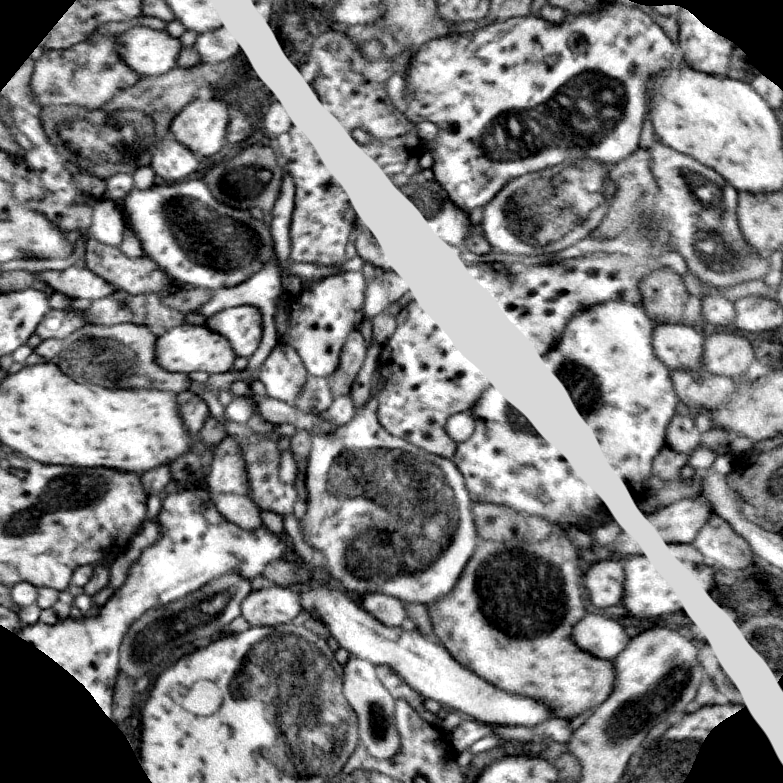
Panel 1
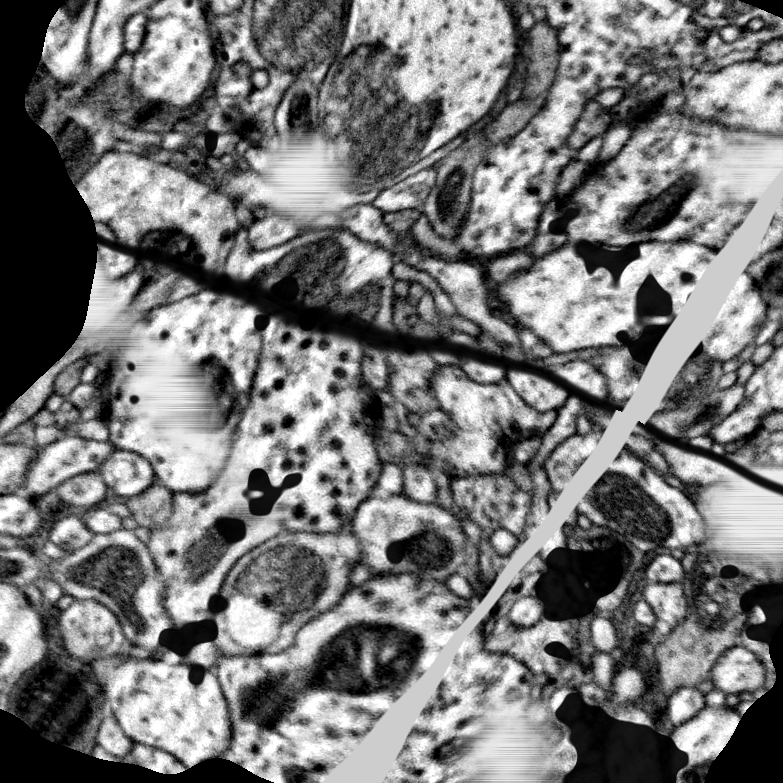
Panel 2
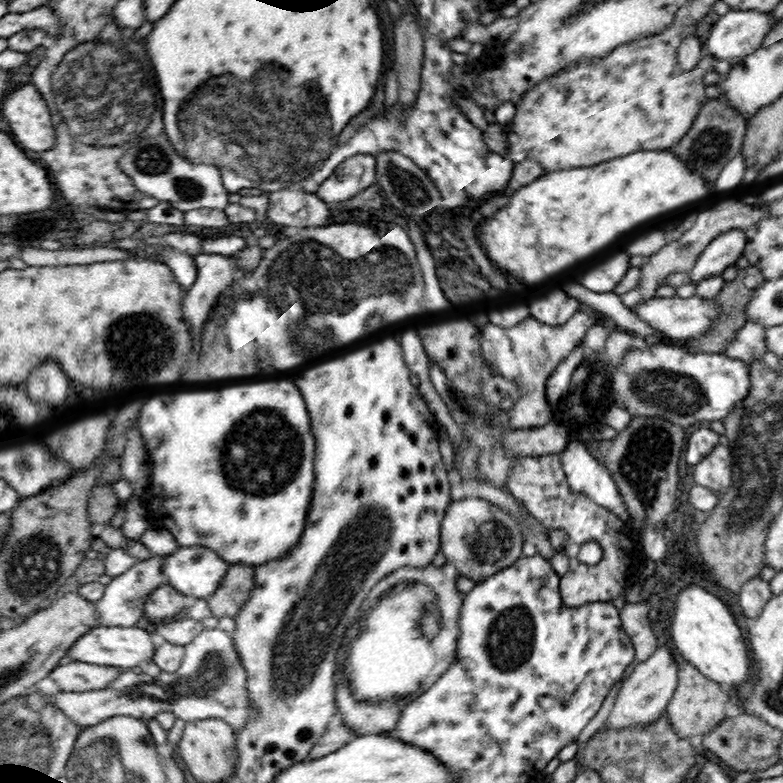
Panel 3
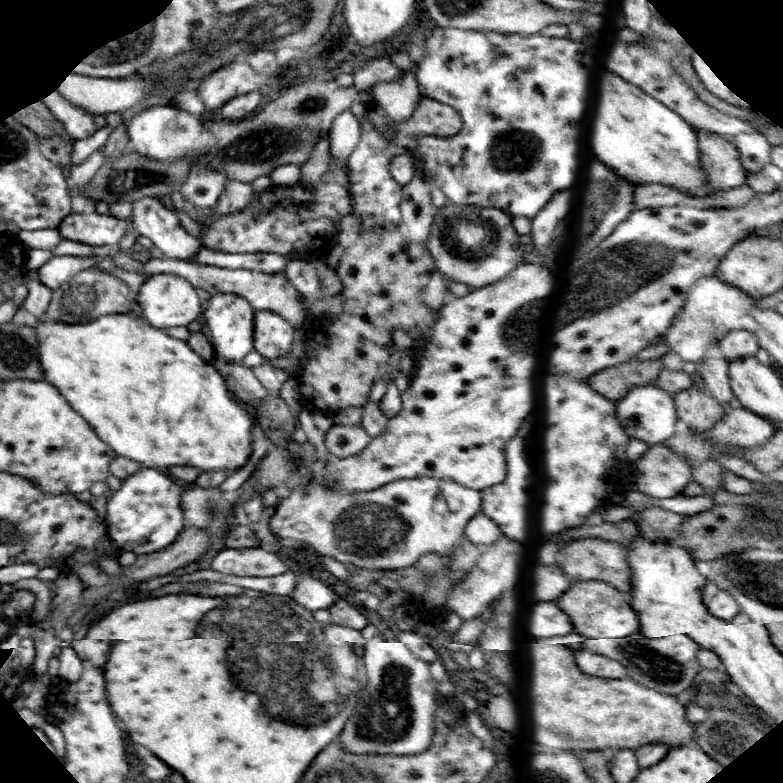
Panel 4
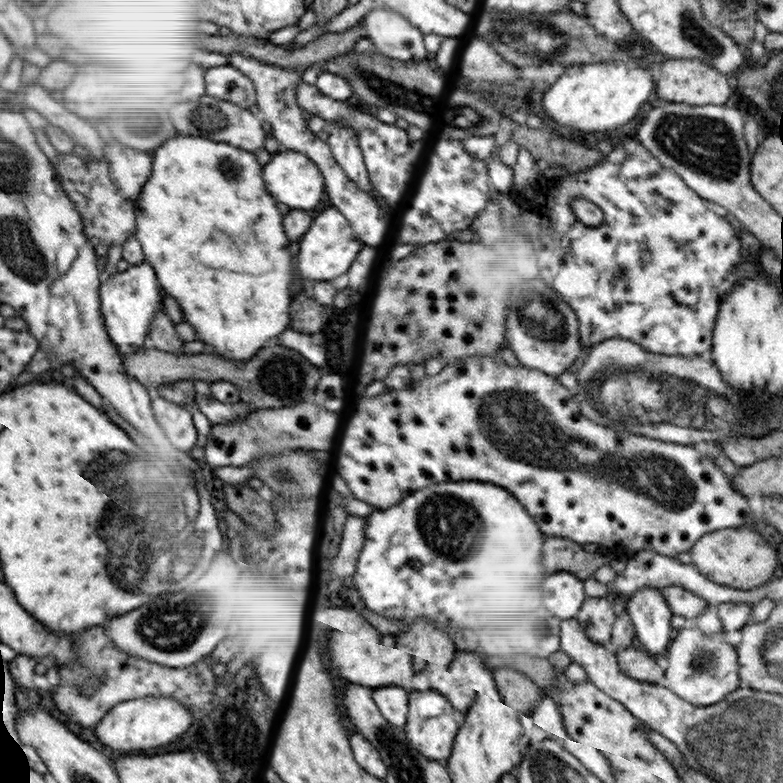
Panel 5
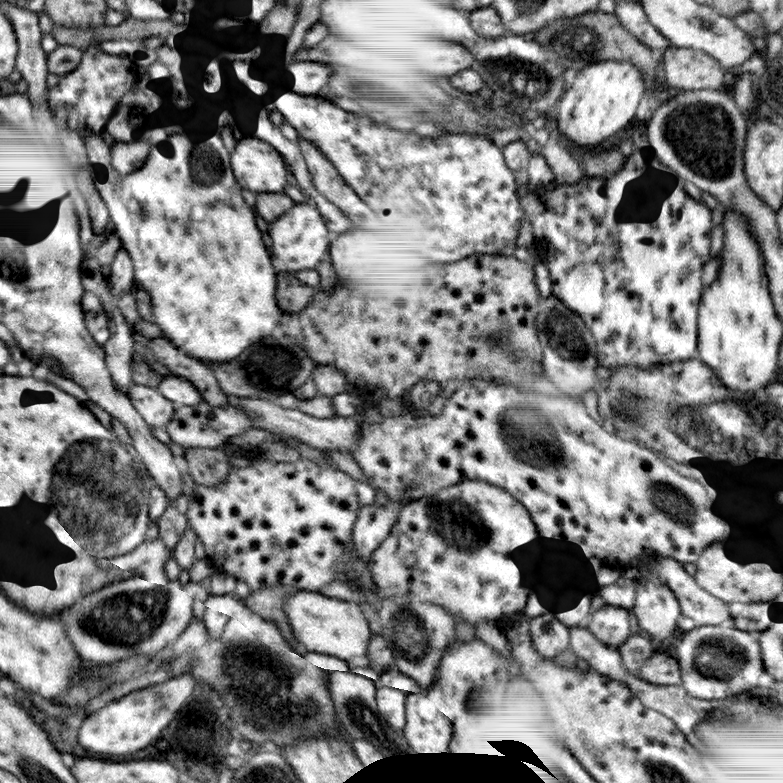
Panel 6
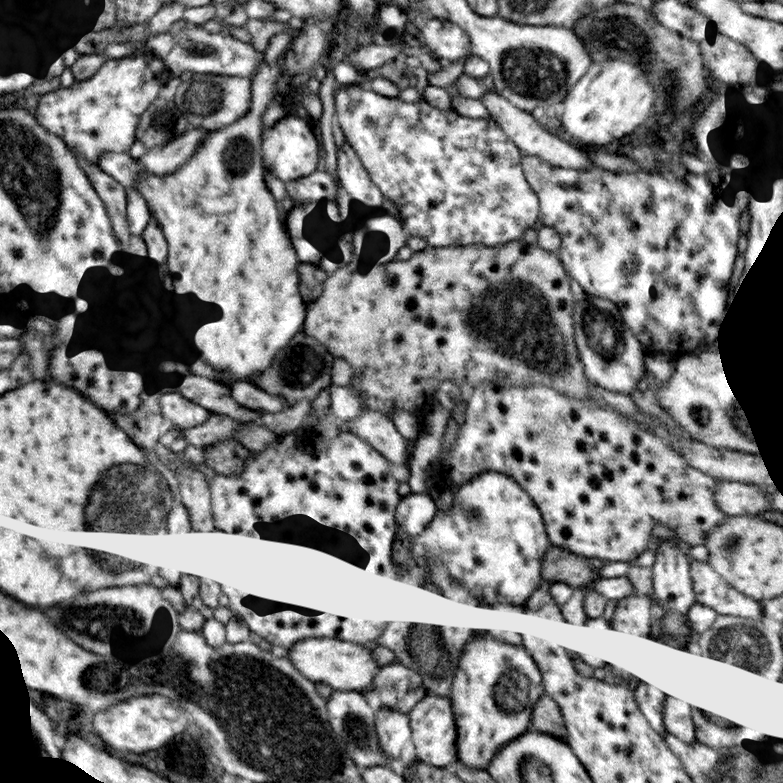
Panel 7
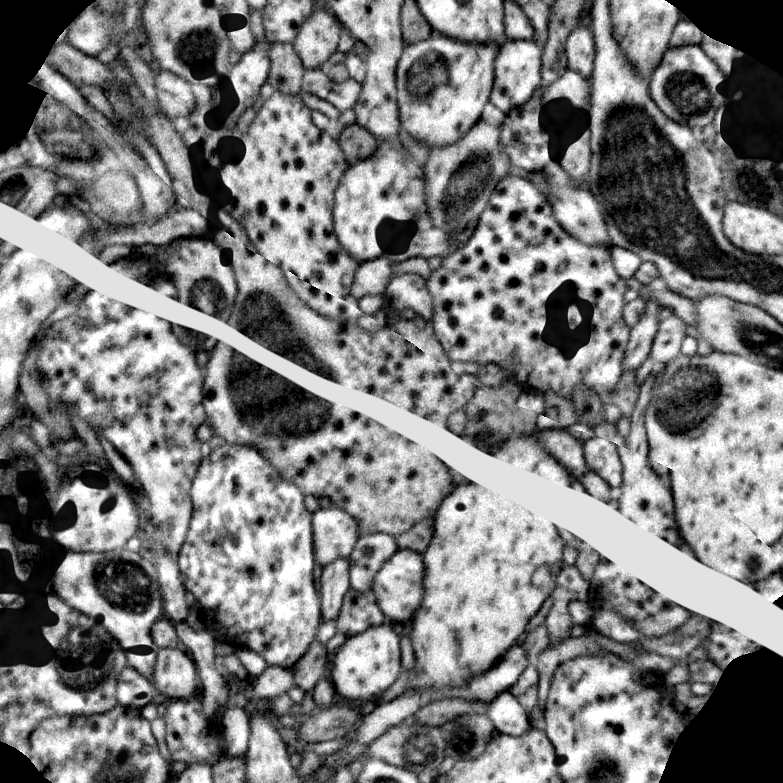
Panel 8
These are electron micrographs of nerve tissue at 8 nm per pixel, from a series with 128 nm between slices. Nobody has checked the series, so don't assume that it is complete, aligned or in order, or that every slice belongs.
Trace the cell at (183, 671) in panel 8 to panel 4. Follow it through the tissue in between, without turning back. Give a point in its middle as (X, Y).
(225, 83)

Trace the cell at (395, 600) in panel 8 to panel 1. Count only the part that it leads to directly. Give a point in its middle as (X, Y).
(242, 325)

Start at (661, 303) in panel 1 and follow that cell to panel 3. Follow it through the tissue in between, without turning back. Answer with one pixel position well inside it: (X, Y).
(233, 592)

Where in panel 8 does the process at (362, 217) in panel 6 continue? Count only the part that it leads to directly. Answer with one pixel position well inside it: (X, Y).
(333, 581)

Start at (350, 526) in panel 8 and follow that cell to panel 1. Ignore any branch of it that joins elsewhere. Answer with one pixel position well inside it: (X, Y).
(284, 373)

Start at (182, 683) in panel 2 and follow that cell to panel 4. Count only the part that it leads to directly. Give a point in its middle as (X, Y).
(643, 140)

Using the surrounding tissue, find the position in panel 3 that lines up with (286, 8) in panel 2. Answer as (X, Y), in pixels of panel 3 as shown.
(91, 112)

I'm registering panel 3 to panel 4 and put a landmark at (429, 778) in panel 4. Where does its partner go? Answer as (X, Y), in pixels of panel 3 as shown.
(83, 156)

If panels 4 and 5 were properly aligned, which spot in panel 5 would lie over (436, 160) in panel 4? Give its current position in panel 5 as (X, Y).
(553, 235)

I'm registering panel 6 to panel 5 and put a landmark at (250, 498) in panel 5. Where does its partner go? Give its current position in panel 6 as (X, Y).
(220, 478)

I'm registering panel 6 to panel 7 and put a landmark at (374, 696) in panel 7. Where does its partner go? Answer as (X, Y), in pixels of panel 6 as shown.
(349, 658)

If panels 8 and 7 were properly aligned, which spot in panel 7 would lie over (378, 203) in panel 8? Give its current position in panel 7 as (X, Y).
(493, 526)

